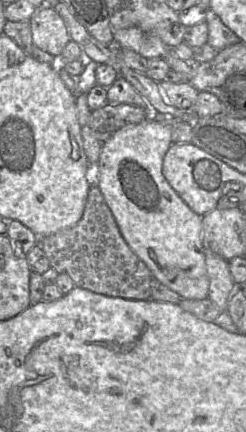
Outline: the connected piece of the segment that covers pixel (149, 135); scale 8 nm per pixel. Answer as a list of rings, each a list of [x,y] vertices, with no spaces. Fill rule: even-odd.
[[[156,113],[139,124],[126,125],[103,143],[93,179],[112,211],[118,228],[132,251],[147,265],[155,279],[177,292],[182,299],[208,297],[209,278],[202,242],[202,217],[195,213],[175,192],[163,175],[165,154],[172,143],[172,129],[178,119],[156,119]]]

